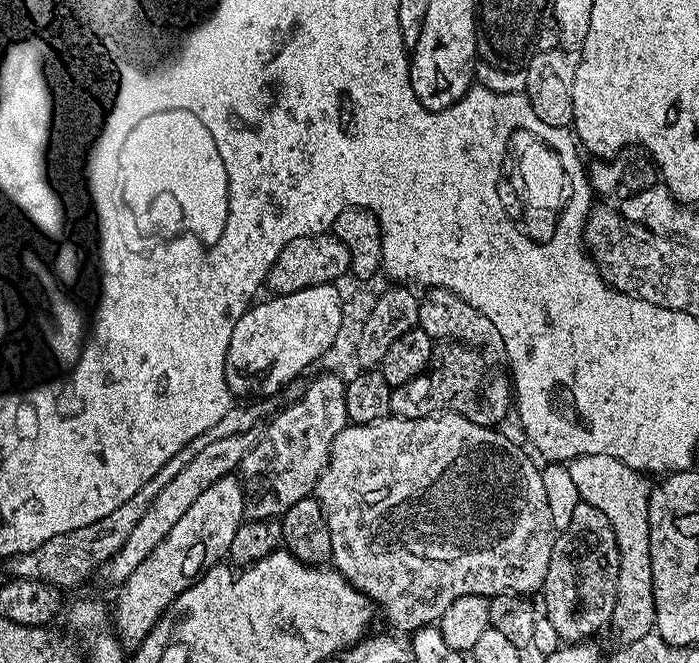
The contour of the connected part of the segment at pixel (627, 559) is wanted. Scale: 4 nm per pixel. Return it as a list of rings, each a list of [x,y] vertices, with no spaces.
[[[586,454],[567,461],[571,479],[577,487],[581,501],[606,514],[614,530],[618,550],[618,578],[616,601],[610,625],[616,631],[621,645],[638,642],[656,627],[652,567],[650,566],[650,526],[648,525],[648,494],[650,484],[630,466],[606,454]]]

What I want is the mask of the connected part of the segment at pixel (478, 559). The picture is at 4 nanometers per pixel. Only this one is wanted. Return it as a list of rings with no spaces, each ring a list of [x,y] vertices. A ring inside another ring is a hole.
[[[438,412],[434,416],[417,420],[385,418],[373,424],[352,424],[345,426],[332,439],[327,463],[319,469],[314,485],[314,498],[320,504],[324,521],[330,532],[332,547],[331,563],[349,584],[373,605],[384,611],[384,616],[400,634],[415,633],[417,628],[435,625],[440,616],[454,602],[463,596],[522,596],[528,592],[543,589],[546,570],[550,566],[550,554],[554,543],[554,527],[546,490],[543,489],[543,474],[535,462],[512,440],[507,440],[496,428],[478,426],[462,414]]]

